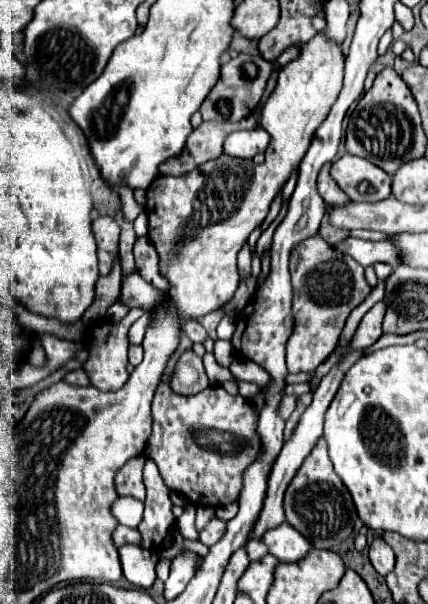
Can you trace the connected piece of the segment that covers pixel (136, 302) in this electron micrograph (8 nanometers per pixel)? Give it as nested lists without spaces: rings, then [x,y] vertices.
[[[137,271],[135,275],[129,275],[125,279],[121,287],[121,297],[119,297],[119,301],[125,303],[129,309],[141,307],[143,311],[151,311],[151,307],[159,303],[159,299],[163,299],[163,291],[153,289],[145,279],[141,279]]]

